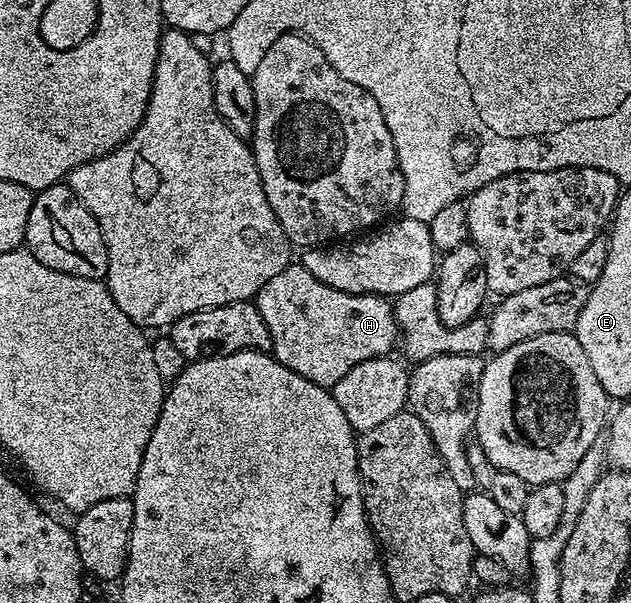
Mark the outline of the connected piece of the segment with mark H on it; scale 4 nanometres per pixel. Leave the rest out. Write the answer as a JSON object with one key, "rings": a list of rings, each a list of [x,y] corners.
{"rings":[[[300,264],[288,265],[284,268],[284,272],[280,272],[277,276],[272,276],[272,280],[268,280],[268,284],[264,284],[264,288],[260,288],[260,292],[256,296],[256,305],[260,316],[264,316],[264,324],[268,324],[268,332],[272,340],[273,358],[280,364],[284,364],[284,368],[292,368],[292,372],[304,376],[304,380],[312,380],[312,384],[316,384],[317,386],[332,388],[338,380],[341,380],[348,374],[350,369],[360,364],[361,361],[389,355],[391,353],[390,349],[392,349],[393,346],[395,349],[396,343],[399,341],[398,325],[394,319],[394,307],[383,295],[340,292],[336,288],[332,288],[328,284],[316,280],[316,276],[312,276],[312,272],[308,272],[308,268],[304,268]]]}

